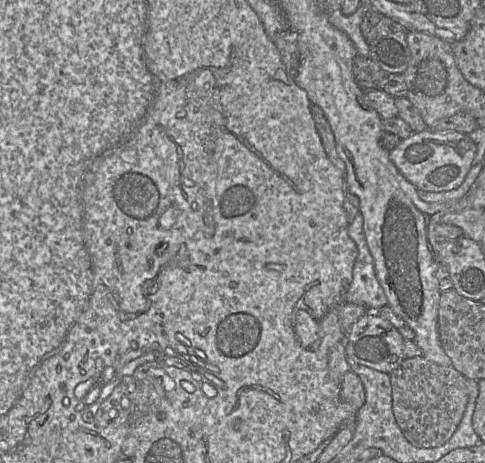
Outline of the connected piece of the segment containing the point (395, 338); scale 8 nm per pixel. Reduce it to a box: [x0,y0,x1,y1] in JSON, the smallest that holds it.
[345,312,405,373]

